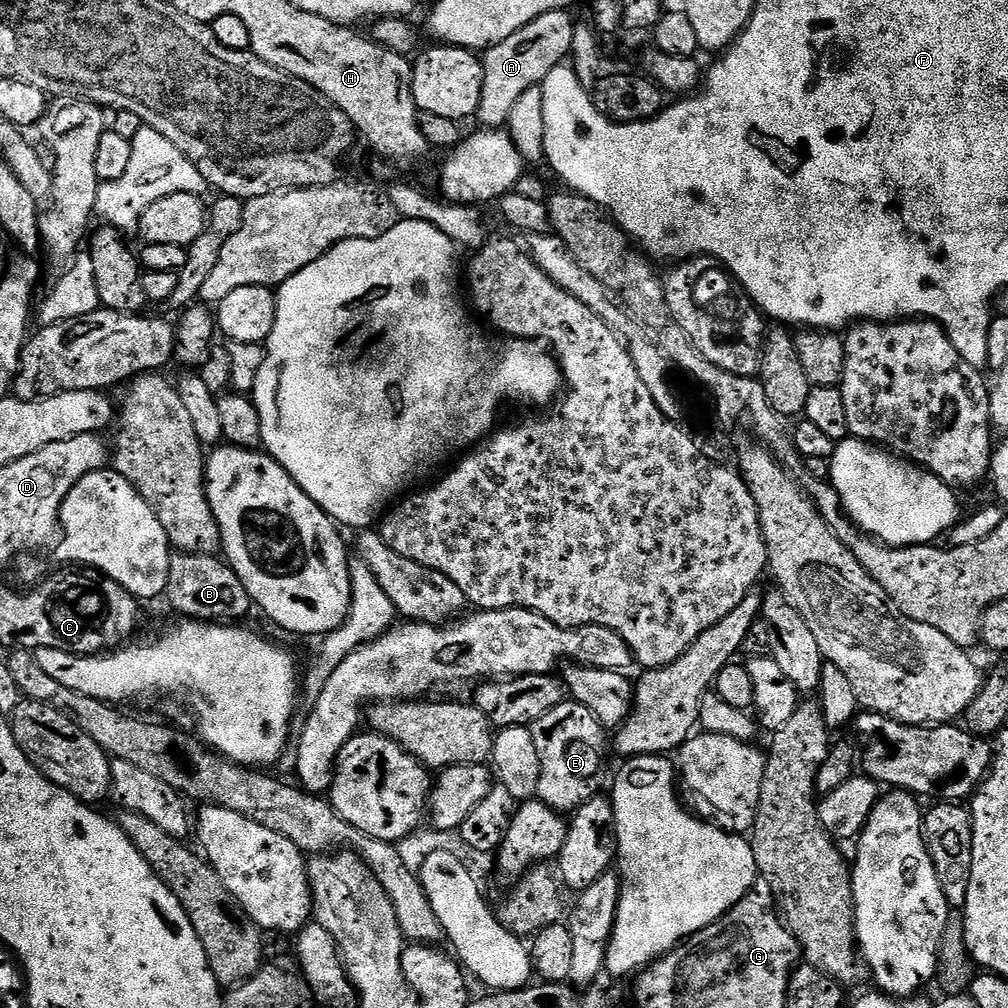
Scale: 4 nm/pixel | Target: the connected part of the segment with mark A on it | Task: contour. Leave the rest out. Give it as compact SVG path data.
M562 10L542 14L542 18L534 18L534 22L522 26L518 34L510 34L506 42L498 42L498 46L483 53L484 81L478 113L478 120L481 120L479 123L483 127L503 129L510 114L514 114L518 98L522 98L526 90L543 84L550 70L561 67L571 57L574 30L577 25L572 16L571 11Z

